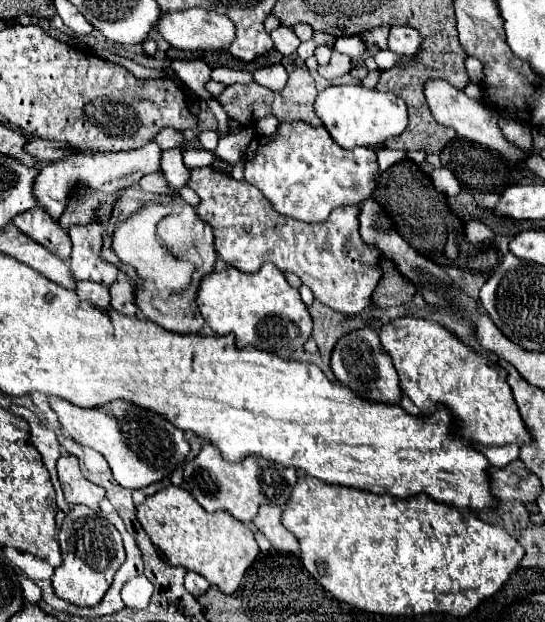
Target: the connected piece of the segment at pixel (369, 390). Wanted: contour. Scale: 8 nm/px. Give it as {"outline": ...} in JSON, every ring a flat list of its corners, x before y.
{"outline":[[370,327,352,331,350,335,340,339,332,355,332,371,338,383,354,391,360,399,374,401,374,403,390,403,390,405,400,405,402,401,402,391,398,385,398,375,392,365,392,359,382,349,378,333]]}

